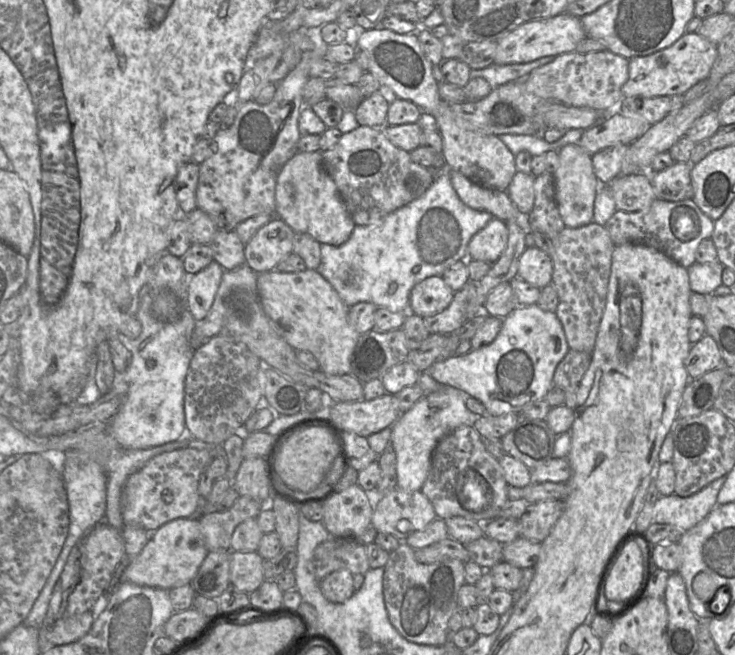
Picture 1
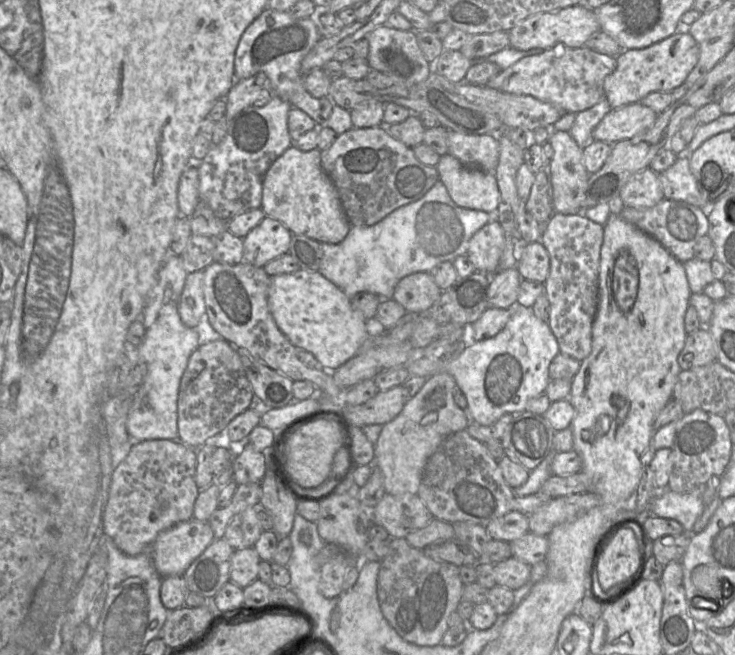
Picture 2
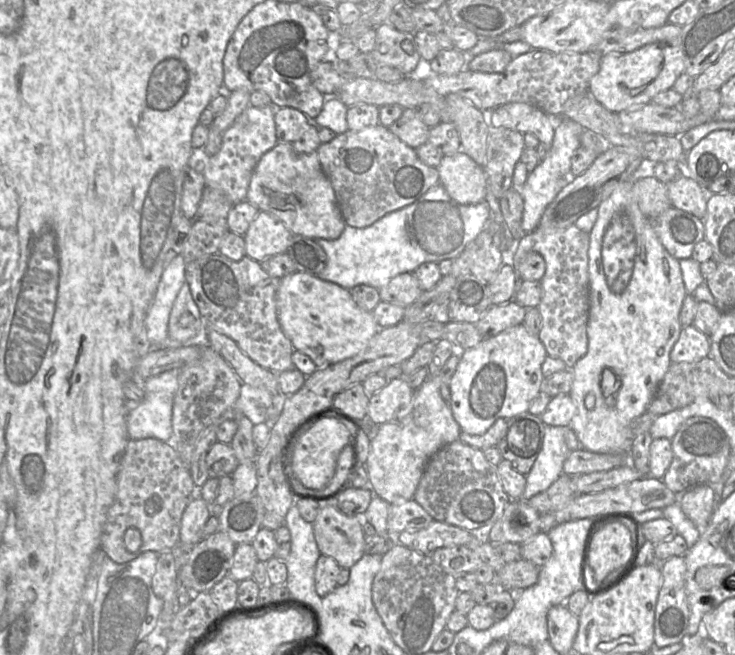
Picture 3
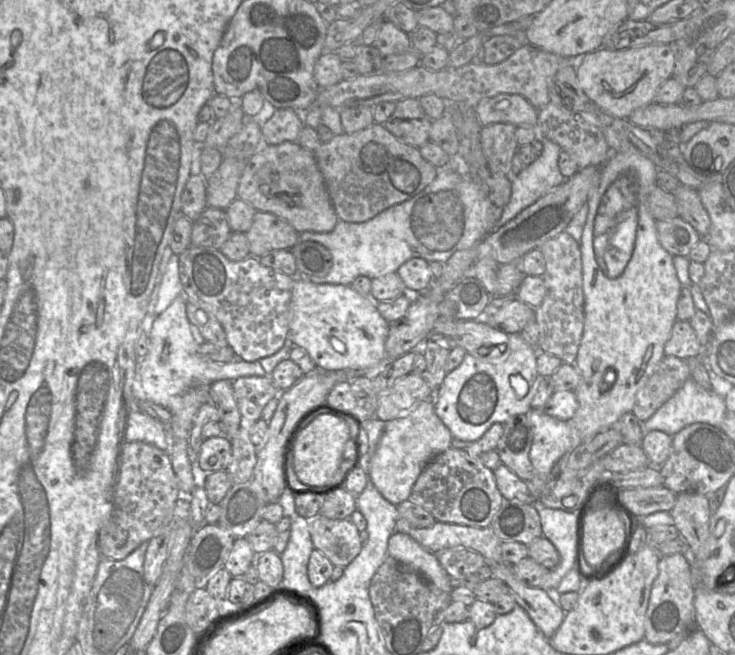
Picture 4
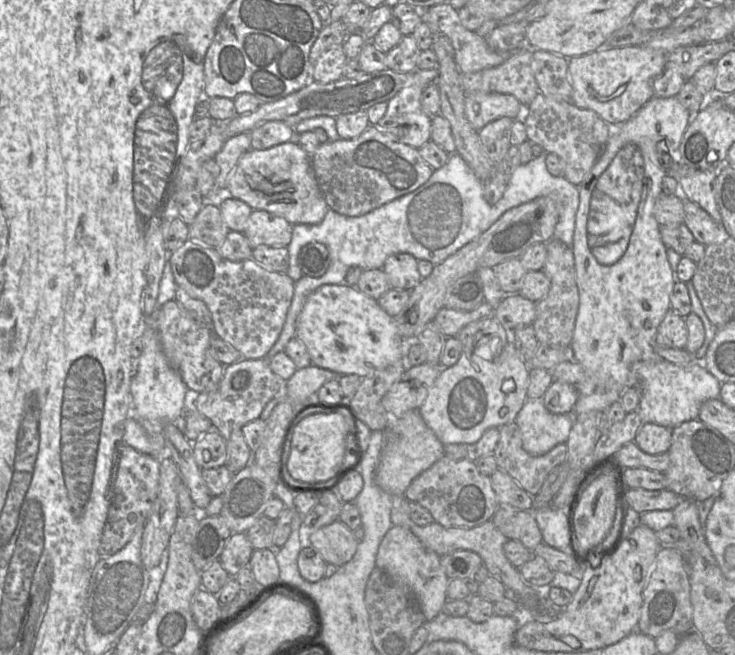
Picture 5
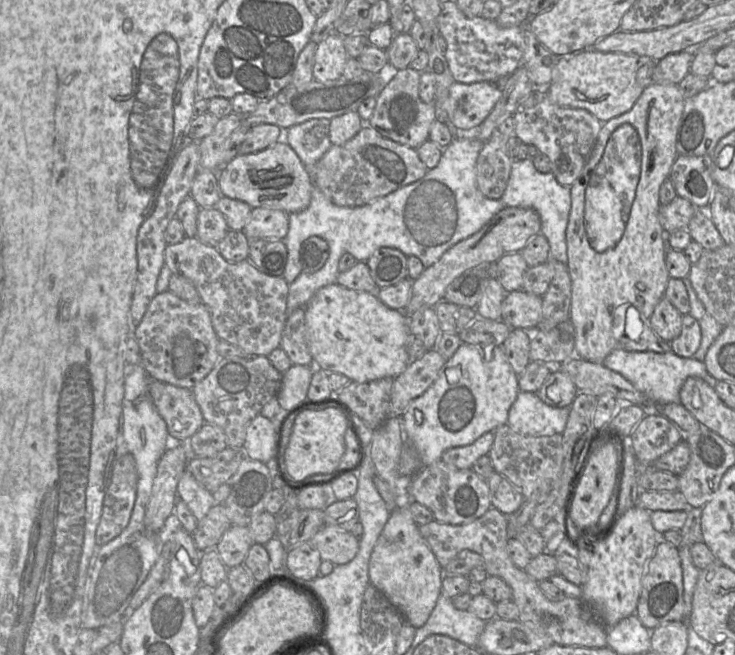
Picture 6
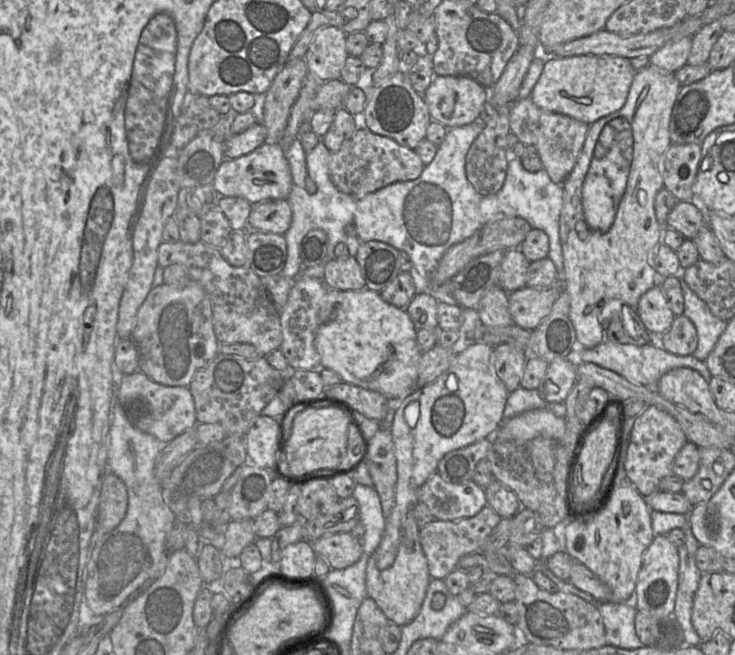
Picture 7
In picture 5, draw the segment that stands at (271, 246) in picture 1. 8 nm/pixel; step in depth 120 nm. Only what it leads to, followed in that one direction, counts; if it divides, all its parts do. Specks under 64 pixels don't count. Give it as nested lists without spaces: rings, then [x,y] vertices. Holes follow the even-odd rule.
[[[253,210],[243,232],[252,248],[260,245],[287,247],[293,225],[285,218],[265,210]]]

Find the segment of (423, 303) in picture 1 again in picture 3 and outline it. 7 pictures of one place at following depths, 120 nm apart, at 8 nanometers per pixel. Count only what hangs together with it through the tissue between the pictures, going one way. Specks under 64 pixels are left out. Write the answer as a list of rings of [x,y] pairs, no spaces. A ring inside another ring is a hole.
[[[413,272],[401,273],[379,290],[381,301],[408,307],[423,293]]]

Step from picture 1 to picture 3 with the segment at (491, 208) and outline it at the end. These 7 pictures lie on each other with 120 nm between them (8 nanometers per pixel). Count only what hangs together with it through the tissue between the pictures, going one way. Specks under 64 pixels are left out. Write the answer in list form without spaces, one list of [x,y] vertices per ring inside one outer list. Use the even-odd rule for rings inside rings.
[[[464,152],[443,155],[437,170],[439,183],[456,202],[469,205],[485,201],[488,191],[486,173]]]

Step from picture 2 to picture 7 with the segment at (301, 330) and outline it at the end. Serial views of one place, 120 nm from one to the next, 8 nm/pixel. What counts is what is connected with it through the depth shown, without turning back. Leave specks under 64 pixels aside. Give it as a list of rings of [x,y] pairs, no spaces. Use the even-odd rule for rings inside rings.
[[[367,288],[328,289],[320,307],[315,348],[320,357],[320,368],[336,372],[342,382],[380,392],[392,403],[400,403],[415,389],[419,389],[418,366],[423,352],[417,343],[417,330],[407,311],[386,302],[380,292]]]

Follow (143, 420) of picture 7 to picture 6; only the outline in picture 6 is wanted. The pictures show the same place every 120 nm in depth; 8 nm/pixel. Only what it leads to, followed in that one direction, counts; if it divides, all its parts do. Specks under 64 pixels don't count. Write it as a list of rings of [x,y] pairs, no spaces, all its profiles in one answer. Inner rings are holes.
[[[150,380],[149,395],[158,413],[166,423],[169,438],[173,442],[188,442],[204,424],[203,415],[191,389],[177,387],[157,380]]]

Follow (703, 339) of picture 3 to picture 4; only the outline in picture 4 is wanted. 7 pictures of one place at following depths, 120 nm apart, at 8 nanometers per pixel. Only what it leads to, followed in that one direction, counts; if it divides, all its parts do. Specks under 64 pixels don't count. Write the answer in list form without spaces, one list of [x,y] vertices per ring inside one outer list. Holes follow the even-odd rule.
[[[677,320],[672,328],[670,339],[664,346],[665,356],[680,359],[700,357],[703,347],[689,321]]]

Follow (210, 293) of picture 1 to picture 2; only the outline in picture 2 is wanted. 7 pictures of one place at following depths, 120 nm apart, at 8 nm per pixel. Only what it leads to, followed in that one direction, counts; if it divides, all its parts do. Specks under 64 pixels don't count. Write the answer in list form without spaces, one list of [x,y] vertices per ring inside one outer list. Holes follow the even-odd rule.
[[[203,270],[188,273],[180,298],[178,312],[183,323],[188,327],[196,327],[206,312],[203,293]]]

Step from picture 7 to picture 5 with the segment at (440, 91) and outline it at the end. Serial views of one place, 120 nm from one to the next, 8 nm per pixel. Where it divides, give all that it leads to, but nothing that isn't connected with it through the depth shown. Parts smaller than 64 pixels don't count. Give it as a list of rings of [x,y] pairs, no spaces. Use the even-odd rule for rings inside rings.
[[[468,92],[464,102],[465,115],[477,131],[502,117],[517,119],[527,107],[514,96],[501,93]]]

